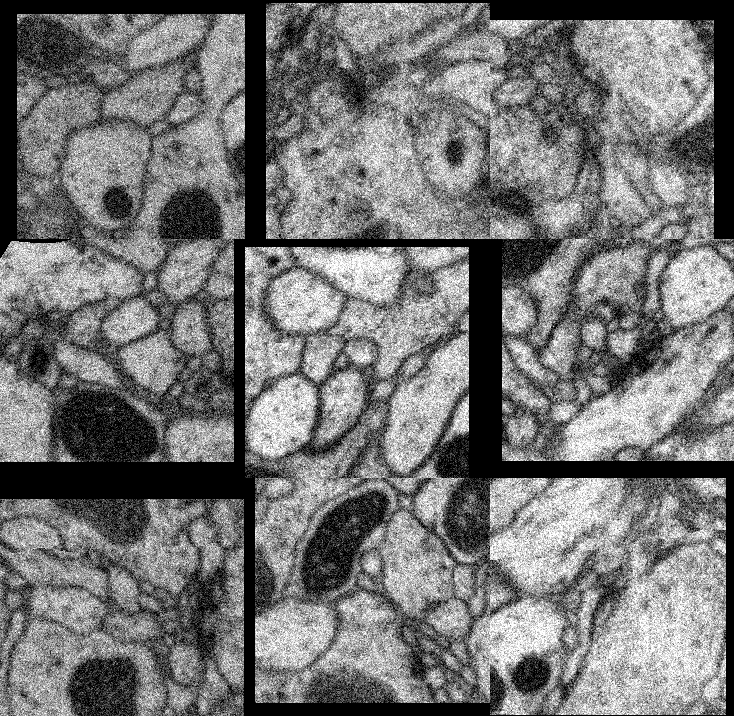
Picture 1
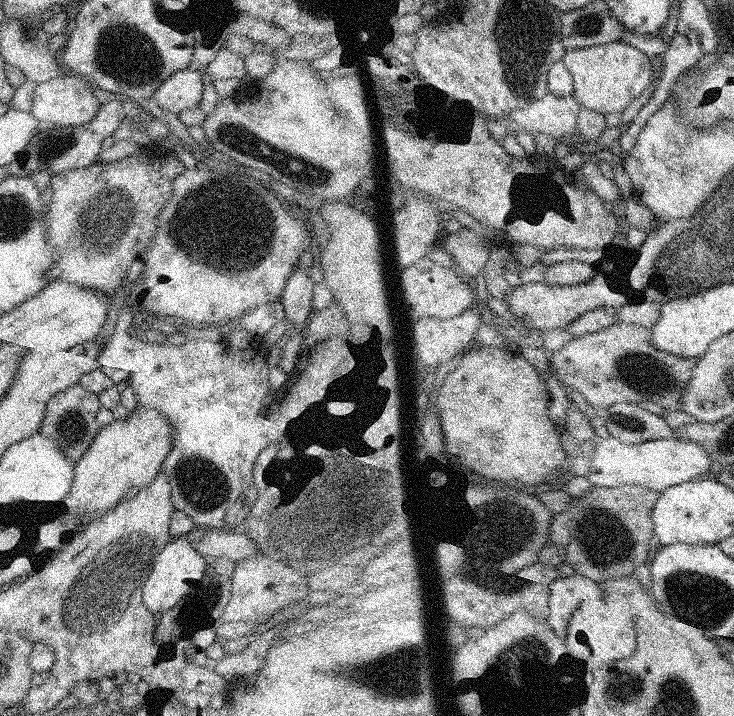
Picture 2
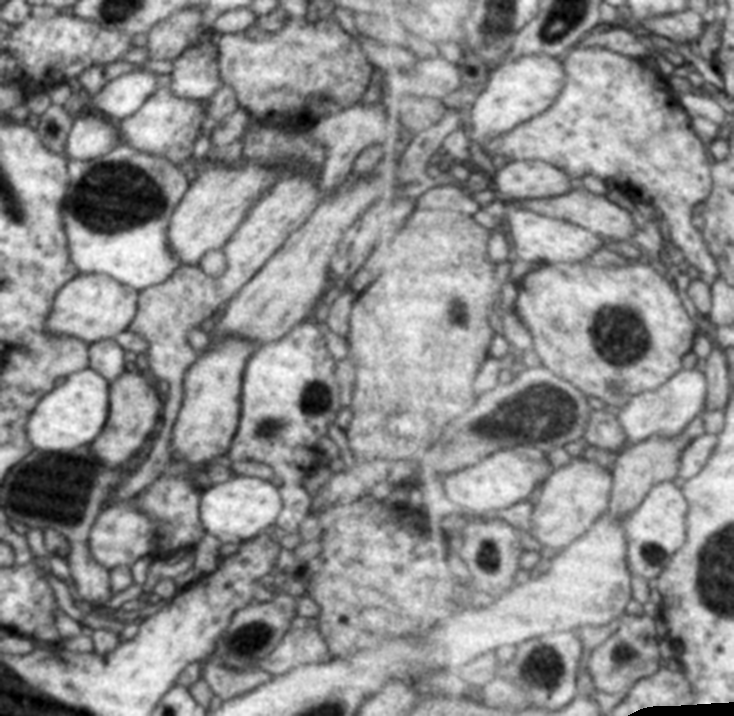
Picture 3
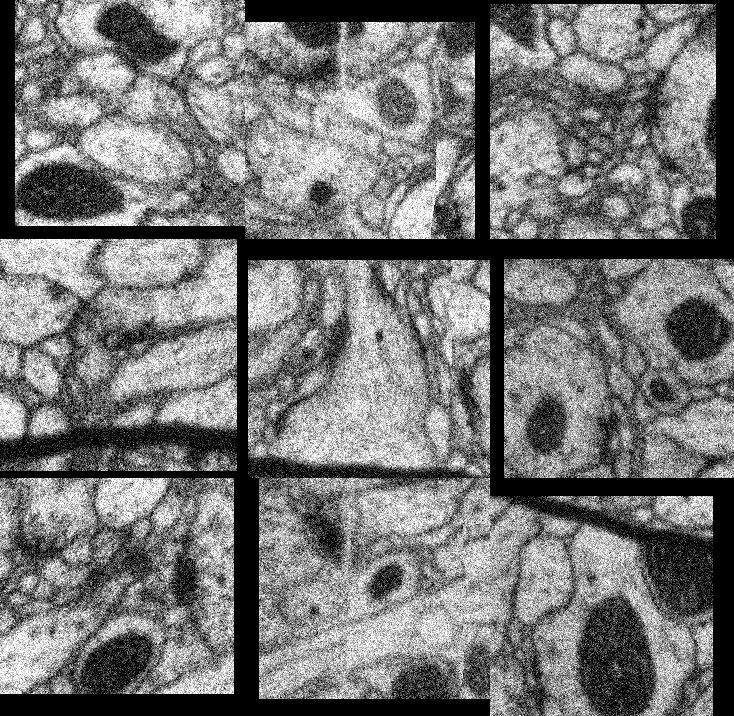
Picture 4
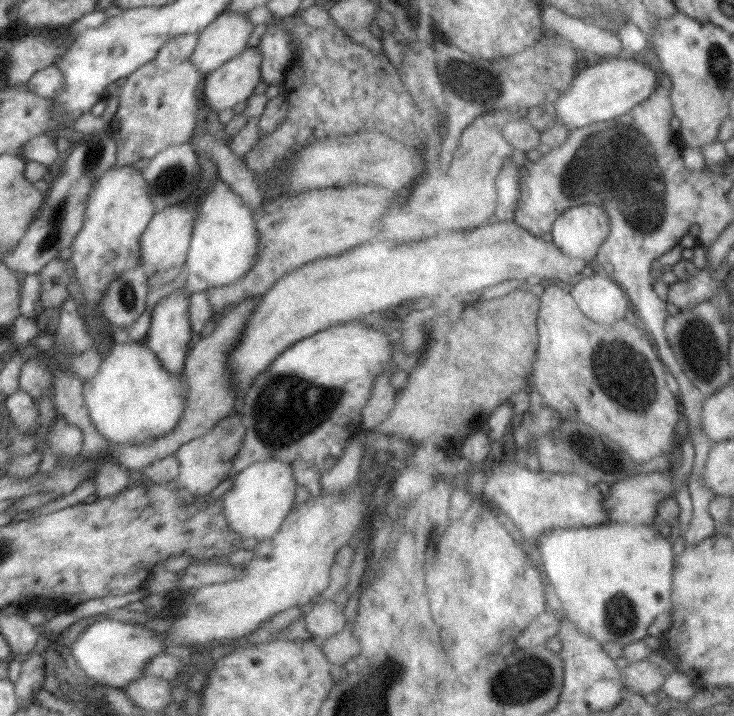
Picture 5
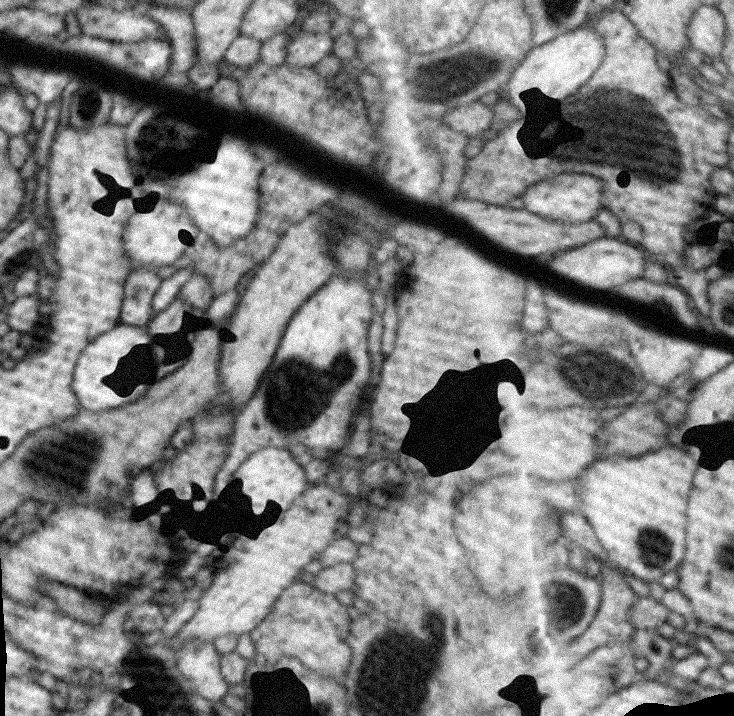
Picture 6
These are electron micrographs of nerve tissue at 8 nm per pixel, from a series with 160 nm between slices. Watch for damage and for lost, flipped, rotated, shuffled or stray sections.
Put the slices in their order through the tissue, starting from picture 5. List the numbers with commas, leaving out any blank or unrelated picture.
5, 6, 1, 3, 4, 2

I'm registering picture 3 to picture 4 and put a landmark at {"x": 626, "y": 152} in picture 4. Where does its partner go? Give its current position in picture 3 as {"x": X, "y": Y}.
{"x": 695, "y": 89}

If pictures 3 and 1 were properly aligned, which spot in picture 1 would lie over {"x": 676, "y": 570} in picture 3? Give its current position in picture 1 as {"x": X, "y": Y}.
{"x": 141, "y": 223}

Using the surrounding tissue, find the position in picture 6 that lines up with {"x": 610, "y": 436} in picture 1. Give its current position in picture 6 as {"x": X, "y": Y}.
{"x": 198, "y": 638}

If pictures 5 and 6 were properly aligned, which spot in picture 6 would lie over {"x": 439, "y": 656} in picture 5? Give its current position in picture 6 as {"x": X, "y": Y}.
{"x": 476, "y": 603}

